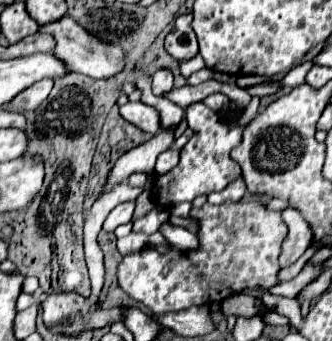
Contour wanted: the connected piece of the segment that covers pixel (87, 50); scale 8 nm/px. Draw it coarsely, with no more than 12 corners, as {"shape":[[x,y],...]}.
{"shape":[[71,17],[41,31],[71,71],[111,79],[125,69],[125,51],[101,41]]}

